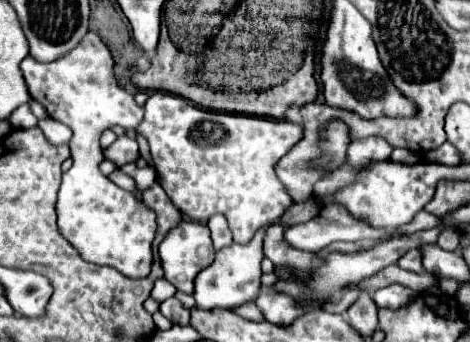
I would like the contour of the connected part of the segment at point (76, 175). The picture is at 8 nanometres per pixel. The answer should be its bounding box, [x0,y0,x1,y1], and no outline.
[22,30,156,278]

